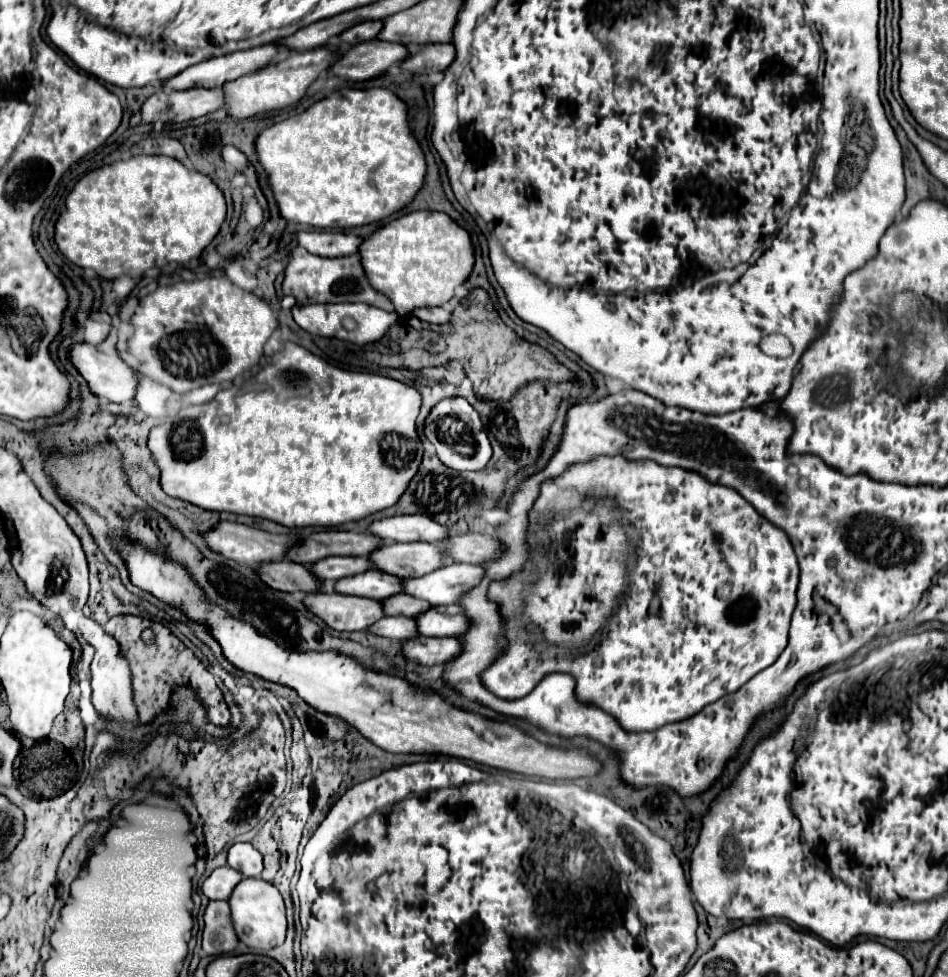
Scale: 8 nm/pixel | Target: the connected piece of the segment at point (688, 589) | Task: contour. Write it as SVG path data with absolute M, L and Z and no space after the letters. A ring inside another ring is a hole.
M599 456L595 460L589 460L587 464L571 464L571 468L573 470L567 470L563 476L543 482L539 498L528 513L529 526L526 541L531 549L530 560L527 558L527 564L523 564L520 572L514 573L503 581L493 581L489 586L487 597L498 605L501 616L507 624L507 652L503 652L503 656L499 656L499 660L495 660L495 664L491 664L487 672L483 672L483 686L487 690L495 692L495 696L503 700L515 700L527 696L527 692L531 692L531 688L535 688L535 684L539 684L543 676L551 672L567 672L575 678L575 698L579 702L593 704L603 712L611 714L625 732L651 732L651 730L659 730L665 724L681 722L699 714L707 704L731 692L737 692L757 672L765 670L779 658L779 654L787 646L787 632L789 632L791 614L795 610L795 592L799 582L797 556L795 550L791 548L791 540L787 540L787 534L781 528L775 528L775 524L759 516L759 512L755 512L755 508L751 508L751 504L747 504L747 500L743 500L743 496L739 496L739 492L735 492L733 488L711 484L709 480L695 476L695 472L681 472L681 468L659 468L655 460L643 460L643 464L631 464L629 460L623 460L623 456ZM601 496L615 500L617 504L599 500ZM629 522L639 532L641 538L639 562L633 568L629 566L629 560L633 558L635 546L627 536ZM540 551L543 551L541 562L535 560L535 552ZM627 592L629 598L623 604L621 598ZM655 595L661 600L661 610L657 616L649 614L650 604Z

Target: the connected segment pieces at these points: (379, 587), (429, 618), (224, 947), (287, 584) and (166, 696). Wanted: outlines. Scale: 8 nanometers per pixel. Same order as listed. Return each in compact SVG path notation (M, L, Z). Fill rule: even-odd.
M371 570L371 572L361 572L359 576L349 576L349 578L337 580L335 592L383 600L383 598L399 594L403 590L401 590L399 576L391 576L391 574L381 572L381 570Z
M435 606L415 616L421 636L459 636L467 630L467 620L459 606Z
M209 902L203 914L203 950L209 956L219 956L233 952L237 946L237 936L233 932L229 920L229 904L227 902Z
M287 560L261 564L257 574L259 574L259 580L263 580L267 586L281 592L311 594L311 592L317 592L317 586L319 586L319 580L307 568Z
M119 614L119 616L111 618L105 624L105 628L111 636L115 636L119 640L121 650L125 652L125 656L129 660L129 666L133 672L135 704L139 708L141 724L149 726L157 714L163 714L169 708L171 696L177 686L191 686L195 690L199 704L205 708L207 724L213 724L213 726L229 726L231 724L229 708L223 702L223 692L217 686L213 674L207 672L207 668L201 664L201 660L169 628L165 628L163 624L153 622L149 618L141 618L141 616L133 616L133 614ZM149 626L155 626L155 632L157 632L155 646L147 646L141 640L141 632Z

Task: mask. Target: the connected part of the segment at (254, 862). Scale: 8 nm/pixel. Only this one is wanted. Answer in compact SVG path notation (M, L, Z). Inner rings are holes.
M233 844L229 848L227 864L247 878L257 878L263 872L263 858L251 844Z

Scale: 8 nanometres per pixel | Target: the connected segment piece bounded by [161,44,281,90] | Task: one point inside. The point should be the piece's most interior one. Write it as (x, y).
(213, 73)

